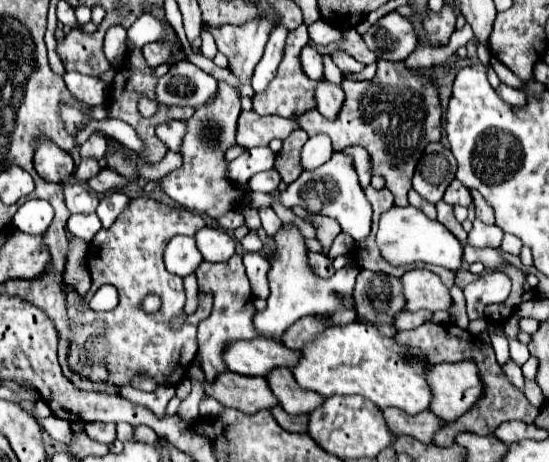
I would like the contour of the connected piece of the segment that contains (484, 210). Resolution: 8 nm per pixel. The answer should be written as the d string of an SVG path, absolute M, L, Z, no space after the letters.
M470 190L470 194L472 194L472 202L476 206L476 218L480 218L484 224L492 224L494 222L492 206L488 208L488 202L484 202L484 198L476 190Z

